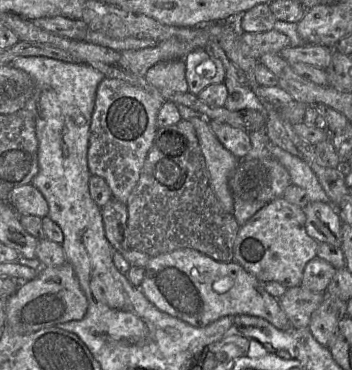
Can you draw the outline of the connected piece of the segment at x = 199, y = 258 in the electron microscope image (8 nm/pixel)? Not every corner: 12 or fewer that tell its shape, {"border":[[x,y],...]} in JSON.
{"border":[[183,248],[150,257],[139,288],[194,327],[250,315],[291,324],[235,261]]}

